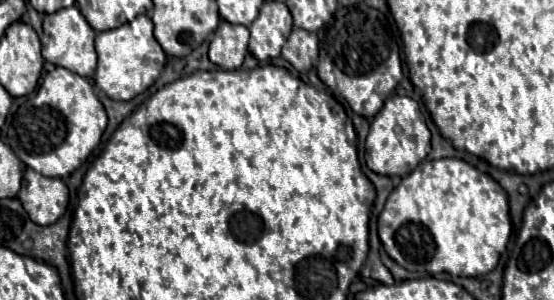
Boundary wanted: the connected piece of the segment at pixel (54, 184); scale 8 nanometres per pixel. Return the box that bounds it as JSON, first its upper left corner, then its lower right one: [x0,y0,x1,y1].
[19,169,69,225]

